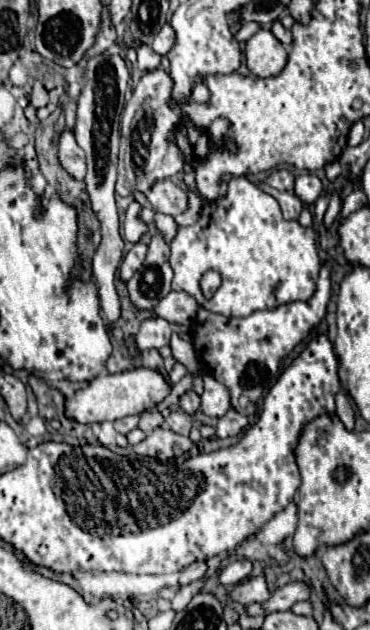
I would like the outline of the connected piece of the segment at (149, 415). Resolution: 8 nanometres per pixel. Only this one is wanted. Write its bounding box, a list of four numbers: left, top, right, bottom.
[140,411,164,433]

